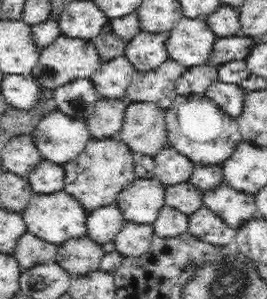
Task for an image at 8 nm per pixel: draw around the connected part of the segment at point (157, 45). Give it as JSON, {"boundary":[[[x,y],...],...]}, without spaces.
{"boundary":[[[141,32],[126,44],[125,56],[138,71],[152,71],[168,59],[166,41],[169,33]]]}

